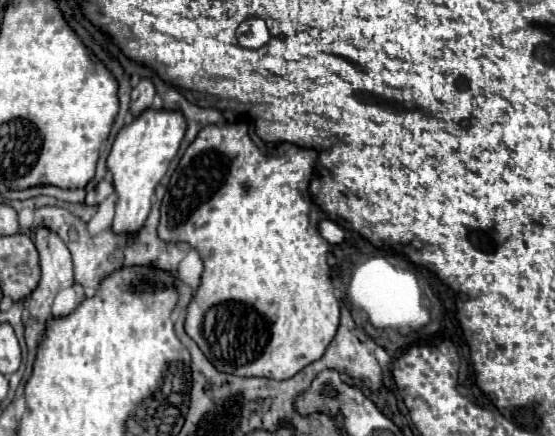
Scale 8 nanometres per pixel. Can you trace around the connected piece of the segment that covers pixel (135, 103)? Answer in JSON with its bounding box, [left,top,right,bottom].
[129,80,155,118]

